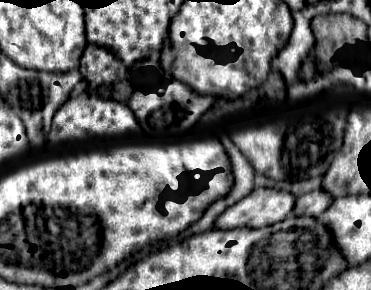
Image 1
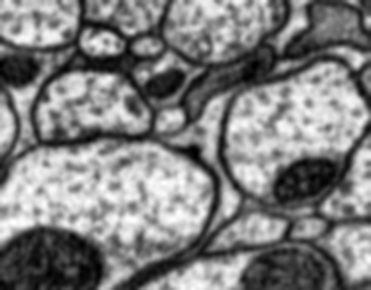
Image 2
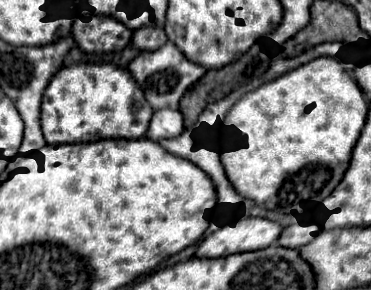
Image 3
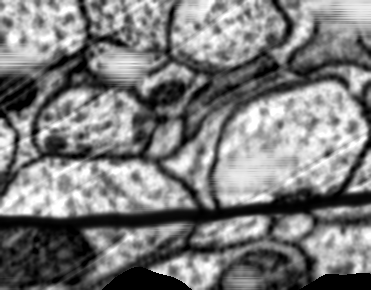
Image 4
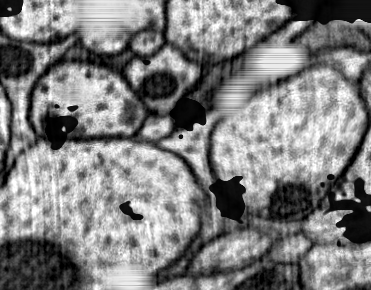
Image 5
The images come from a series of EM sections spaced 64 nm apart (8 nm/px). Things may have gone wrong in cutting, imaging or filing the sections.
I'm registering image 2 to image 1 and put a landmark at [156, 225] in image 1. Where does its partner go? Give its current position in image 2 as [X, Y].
[157, 251]

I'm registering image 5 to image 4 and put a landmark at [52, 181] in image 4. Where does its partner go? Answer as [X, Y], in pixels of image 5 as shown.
[50, 169]

